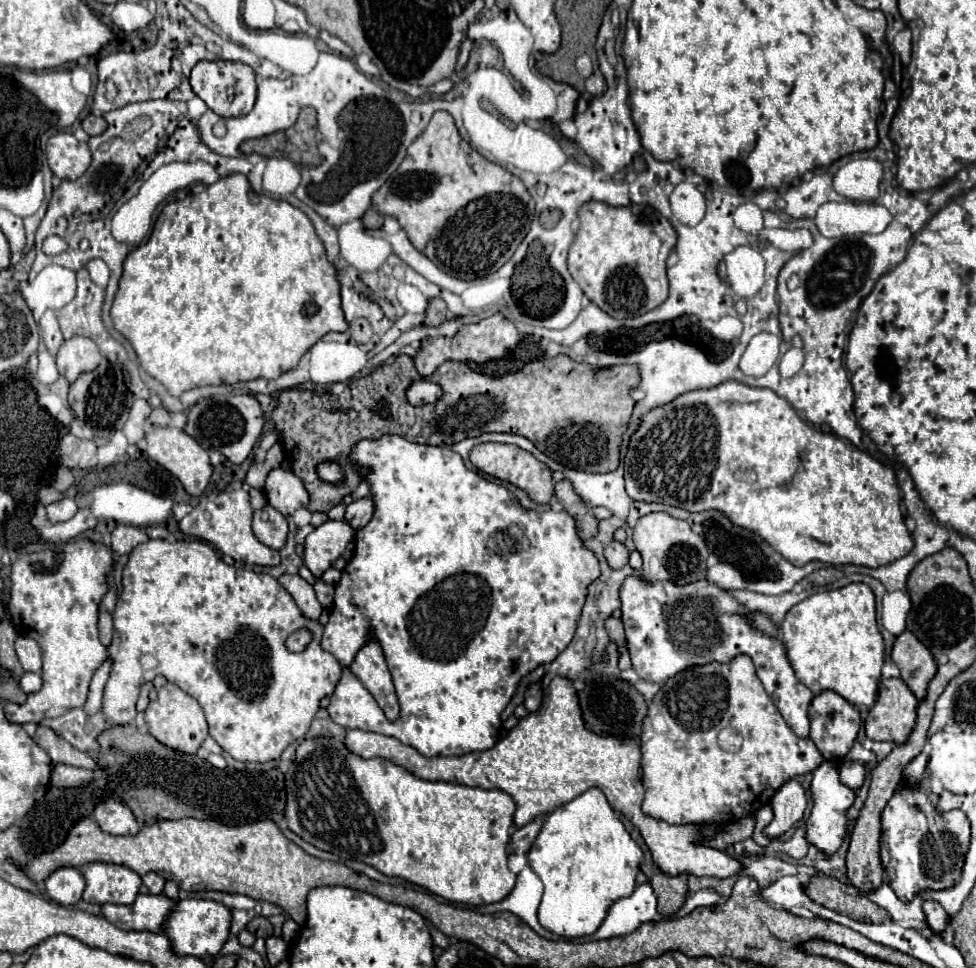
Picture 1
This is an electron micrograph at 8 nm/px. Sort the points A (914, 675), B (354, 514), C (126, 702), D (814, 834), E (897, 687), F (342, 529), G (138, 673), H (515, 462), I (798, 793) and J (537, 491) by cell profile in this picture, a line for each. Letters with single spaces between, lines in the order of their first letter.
A
B
C G
D
E
F
H J
I

